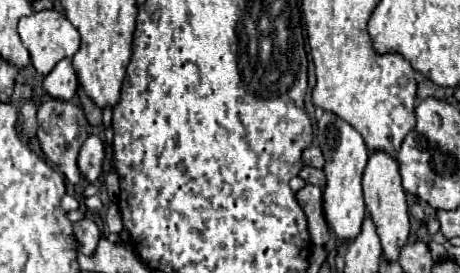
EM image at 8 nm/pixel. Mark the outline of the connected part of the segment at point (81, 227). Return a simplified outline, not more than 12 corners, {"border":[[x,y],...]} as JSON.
{"border":[[92,219],[72,225],[78,251],[92,257],[100,229]]}

